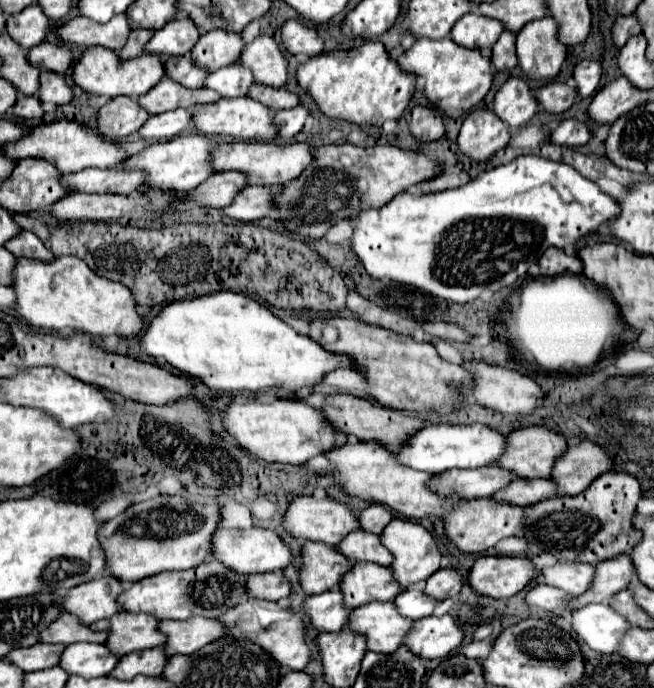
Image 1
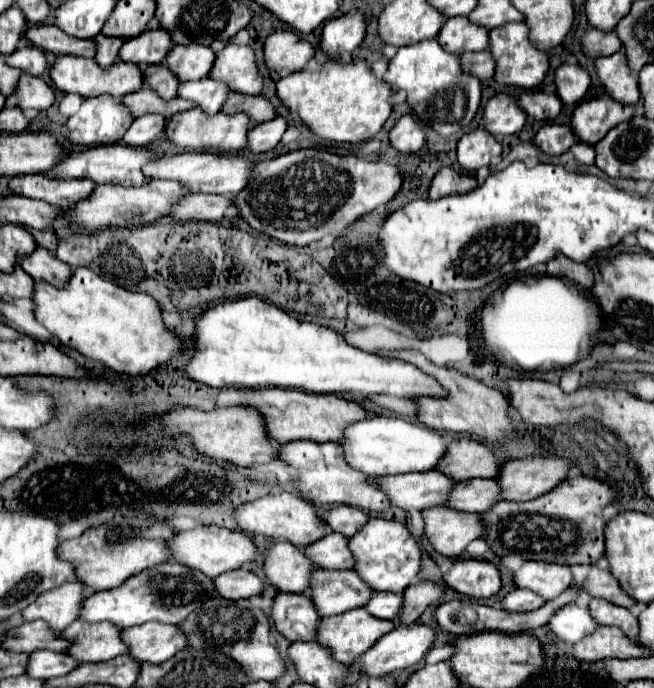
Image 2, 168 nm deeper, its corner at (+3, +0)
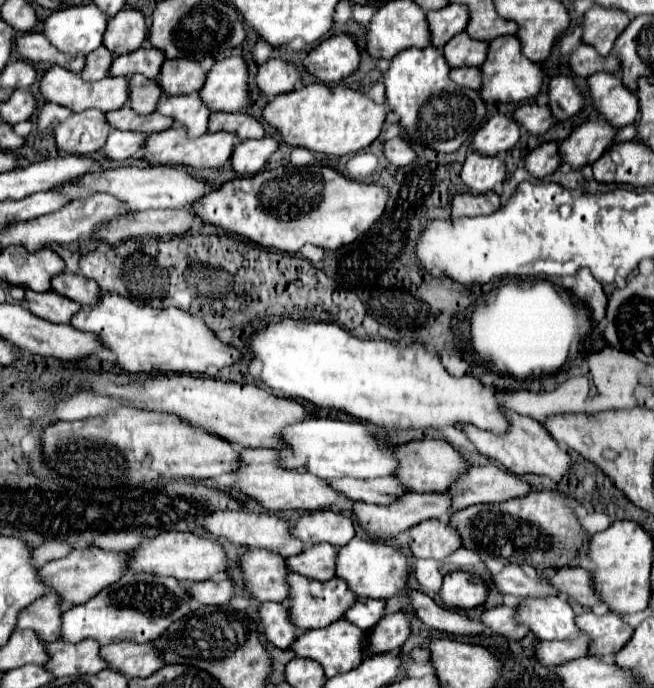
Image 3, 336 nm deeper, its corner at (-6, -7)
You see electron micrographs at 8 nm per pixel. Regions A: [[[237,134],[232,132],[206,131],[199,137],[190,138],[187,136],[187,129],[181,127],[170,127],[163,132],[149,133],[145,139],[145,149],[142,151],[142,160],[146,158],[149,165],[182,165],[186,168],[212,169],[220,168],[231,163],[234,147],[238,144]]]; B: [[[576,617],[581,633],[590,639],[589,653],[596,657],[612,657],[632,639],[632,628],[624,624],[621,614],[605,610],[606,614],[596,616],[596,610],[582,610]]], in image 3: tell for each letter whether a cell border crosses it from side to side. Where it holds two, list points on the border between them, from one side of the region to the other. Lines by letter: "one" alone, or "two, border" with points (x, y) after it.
A: one
B: one

